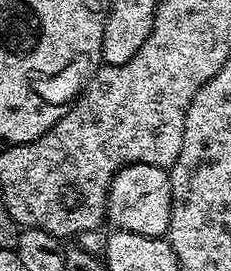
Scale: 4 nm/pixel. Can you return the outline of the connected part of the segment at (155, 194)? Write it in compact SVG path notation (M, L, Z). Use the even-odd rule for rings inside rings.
M129 164L112 178L106 199L106 220L114 223L115 229L162 238L170 231L171 214L172 186L167 169L147 164Z

